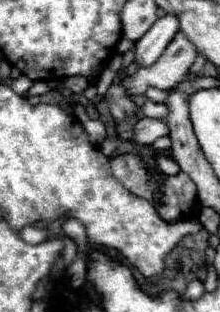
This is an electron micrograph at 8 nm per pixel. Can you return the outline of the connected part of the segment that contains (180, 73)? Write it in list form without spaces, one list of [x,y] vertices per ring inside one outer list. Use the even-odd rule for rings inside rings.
[[[178,32],[152,66],[136,68],[136,72],[124,80],[124,88],[130,96],[142,96],[152,86],[168,92],[184,80],[194,60],[196,46],[182,32]]]

